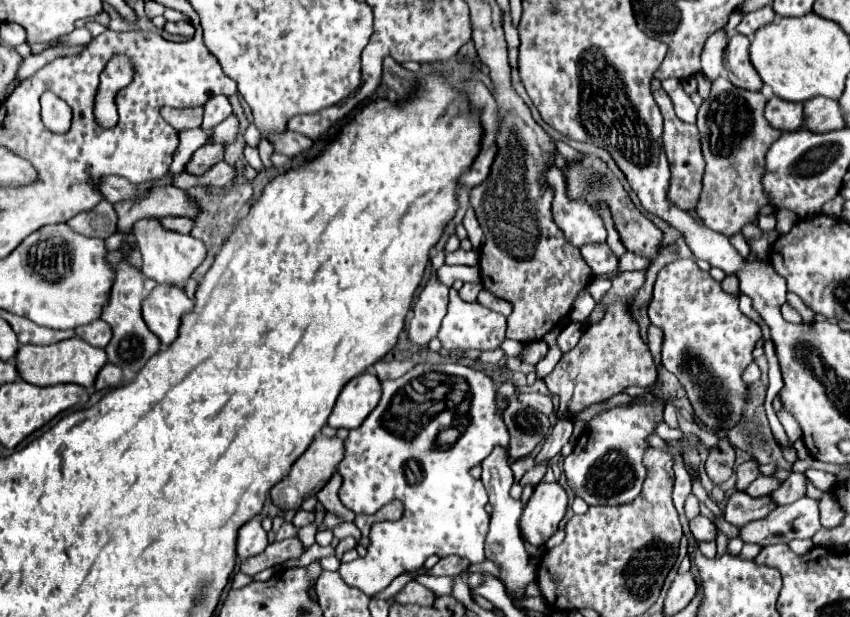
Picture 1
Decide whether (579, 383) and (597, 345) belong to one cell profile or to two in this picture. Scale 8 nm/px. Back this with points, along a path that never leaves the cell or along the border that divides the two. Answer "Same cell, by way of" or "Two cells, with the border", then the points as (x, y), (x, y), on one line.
Same cell, by way of (587, 364)

